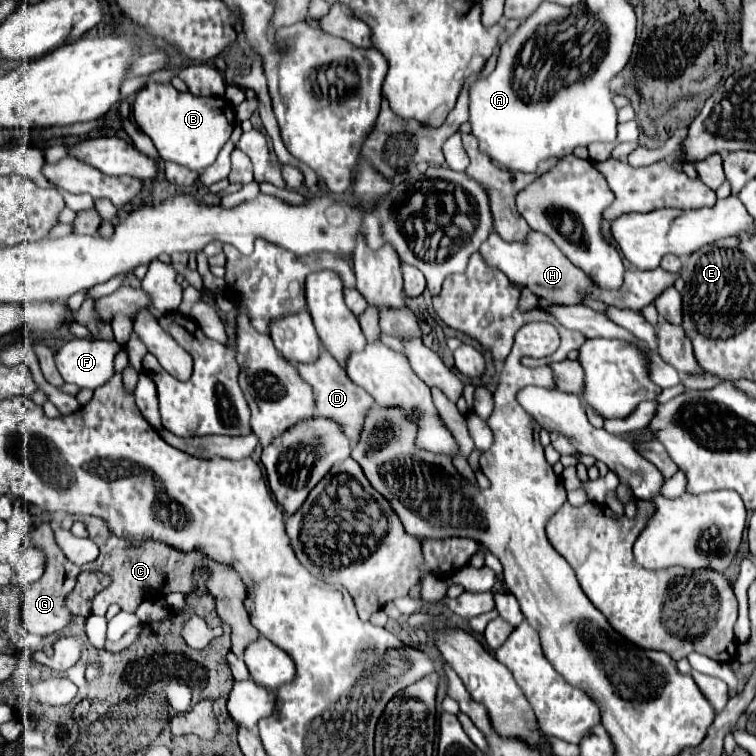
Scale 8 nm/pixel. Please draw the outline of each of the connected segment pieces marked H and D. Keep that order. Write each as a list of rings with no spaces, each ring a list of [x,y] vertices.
[[[532,231],[528,235],[526,243],[516,243],[516,241],[506,243],[498,233],[492,233],[482,243],[478,253],[490,267],[502,271],[510,281],[528,287],[538,297],[546,297],[546,299],[552,299],[562,305],[576,305],[582,297],[594,297],[594,299],[606,301],[606,303],[612,303],[612,299],[614,299],[612,297],[614,293],[598,291],[598,287],[594,287],[592,279],[586,277],[586,273],[582,269],[578,269],[574,263],[570,263],[570,259],[566,259],[566,255],[562,255],[562,251],[554,245],[554,241],[542,233]]]
[[[322,349],[322,355],[318,359],[318,363],[312,365],[298,365],[296,367],[298,373],[302,375],[302,379],[306,379],[306,383],[310,383],[314,387],[314,395],[316,395],[316,415],[324,417],[324,419],[332,419],[336,421],[344,435],[356,443],[358,435],[364,427],[364,419],[368,409],[374,405],[374,399],[370,399],[370,395],[358,387],[356,383],[352,383],[348,379],[348,375],[344,373],[342,367],[338,367],[338,361],[334,357],[330,357],[330,353],[326,349]]]

